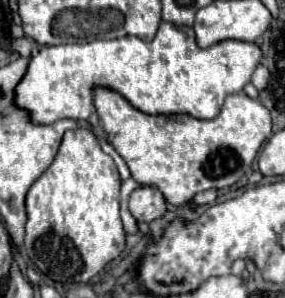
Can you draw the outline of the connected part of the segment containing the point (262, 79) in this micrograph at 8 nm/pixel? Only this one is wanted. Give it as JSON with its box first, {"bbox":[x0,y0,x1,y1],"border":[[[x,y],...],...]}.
{"bbox":[251,65,269,91],"border":[[[259,65],[259,67],[255,69],[251,83],[257,87],[257,91],[263,91],[263,89],[267,87],[267,83],[269,83],[269,71],[267,71],[265,65]]]}

